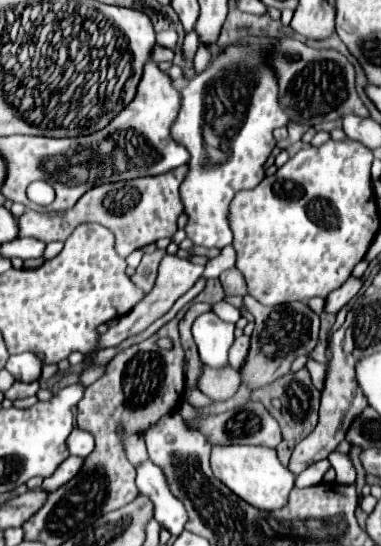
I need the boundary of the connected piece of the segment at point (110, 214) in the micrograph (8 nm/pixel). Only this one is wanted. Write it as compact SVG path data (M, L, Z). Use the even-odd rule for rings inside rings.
M188 166L174 168L160 176L146 176L146 178L134 178L126 182L112 182L112 184L100 184L94 186L90 192L86 192L78 204L64 212L34 212L26 210L18 218L18 232L20 238L32 236L42 242L54 242L54 240L66 240L76 226L84 222L96 222L114 232L116 238L116 252L118 256L126 258L130 252L144 248L148 244L154 244L160 238L172 238L176 232L176 220L182 214L182 202L178 188L188 172Z

